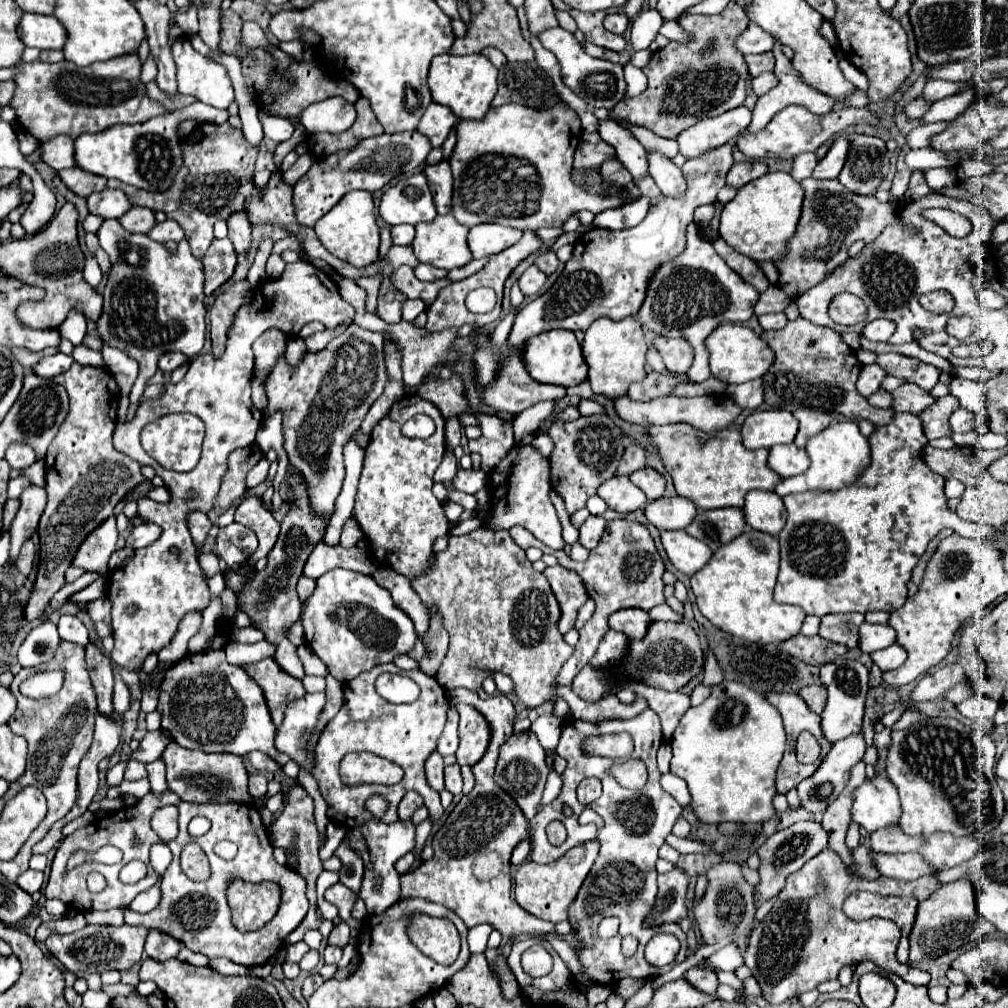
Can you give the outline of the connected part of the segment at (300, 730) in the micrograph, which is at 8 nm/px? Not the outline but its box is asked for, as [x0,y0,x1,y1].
[276,693,326,769]

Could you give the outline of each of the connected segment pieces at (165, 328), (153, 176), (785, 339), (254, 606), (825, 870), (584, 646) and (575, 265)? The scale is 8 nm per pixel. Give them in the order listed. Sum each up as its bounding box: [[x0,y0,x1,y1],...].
[[96,221,204,405],[74,105,194,191],[762,317,892,425],[238,491,328,677],[744,849,940,1003],[509,519,664,685],[508,145,732,351]]

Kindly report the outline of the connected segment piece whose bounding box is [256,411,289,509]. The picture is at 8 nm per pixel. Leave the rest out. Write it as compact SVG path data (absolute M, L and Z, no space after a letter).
M274 411L272 415L264 417L264 421L262 421L260 429L258 429L258 435L256 435L256 445L258 445L264 453L266 453L268 449L276 449L278 470L272 482L274 487L272 503L275 509L277 509L282 503L279 494L280 483L287 472L287 466L289 464L288 456L283 448L282 411Z

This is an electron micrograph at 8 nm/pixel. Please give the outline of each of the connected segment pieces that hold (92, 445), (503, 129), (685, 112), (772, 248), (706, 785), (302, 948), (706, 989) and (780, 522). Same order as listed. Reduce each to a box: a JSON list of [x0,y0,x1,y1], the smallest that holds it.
[[24,363,144,621],[450,103,642,231],[610,1,750,139],[720,171,804,261],[670,681,786,823],[286,941,310,963],[684,967,718,993],[744,491,786,535]]

